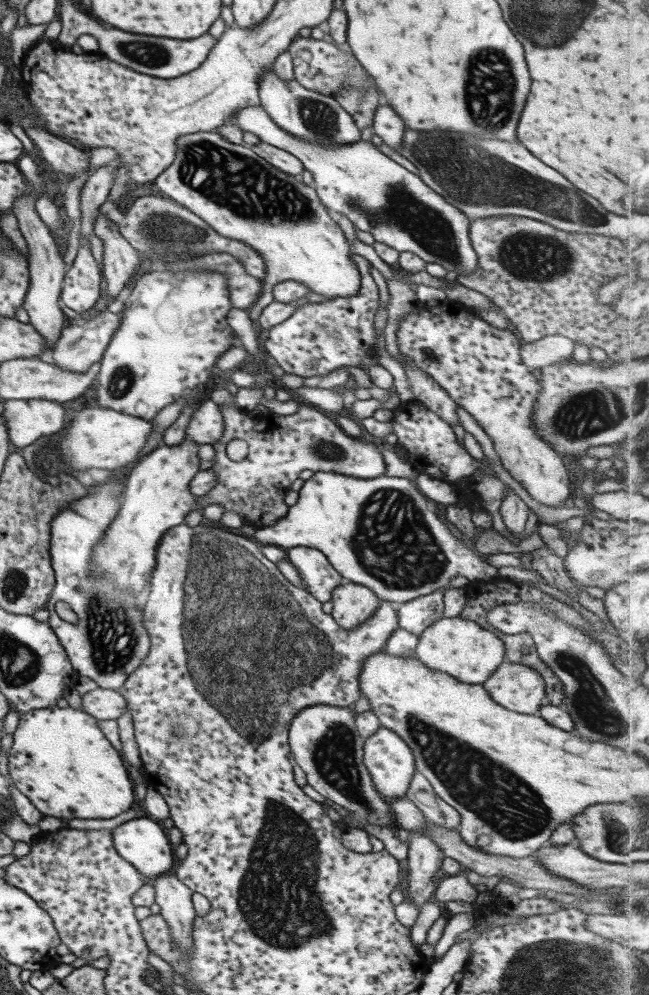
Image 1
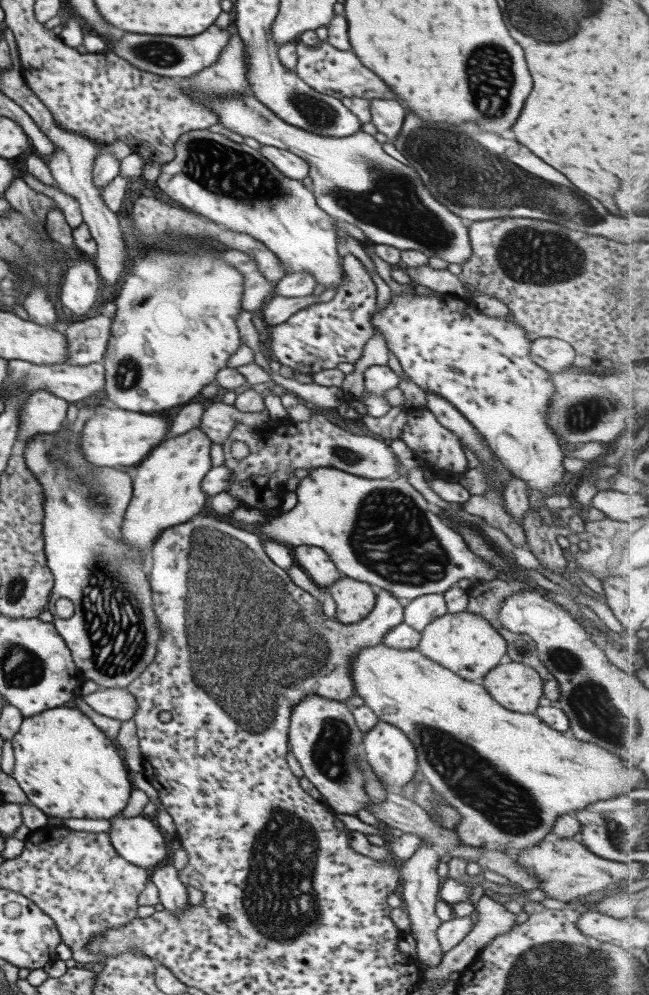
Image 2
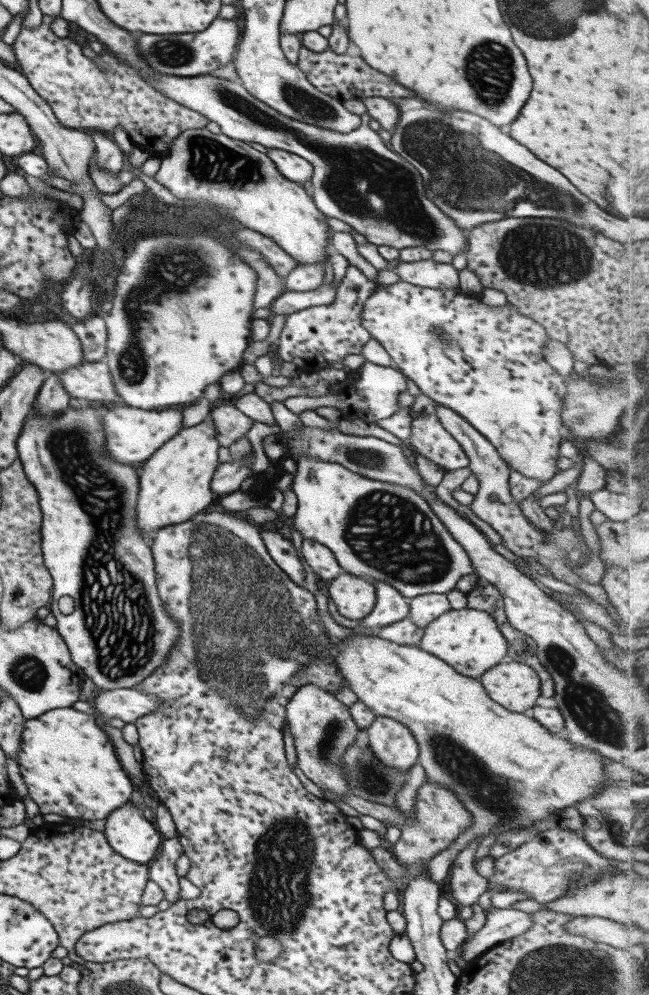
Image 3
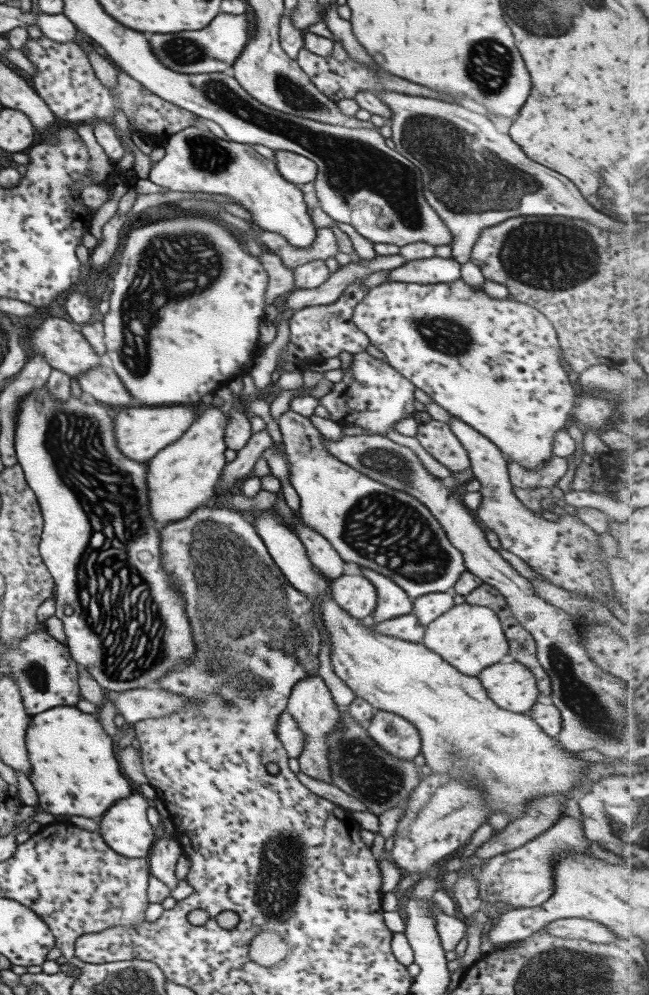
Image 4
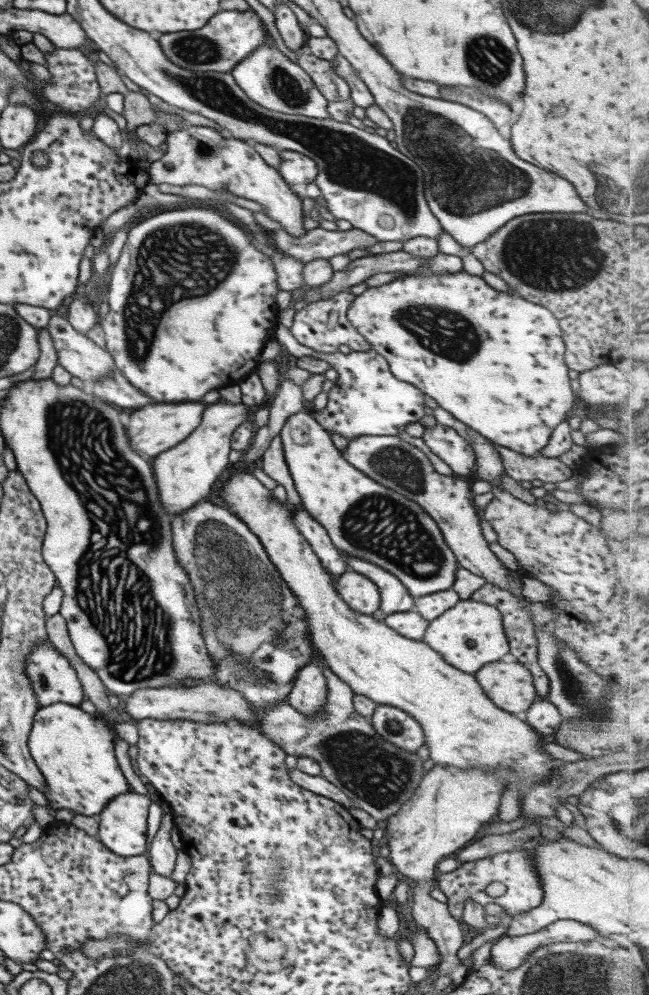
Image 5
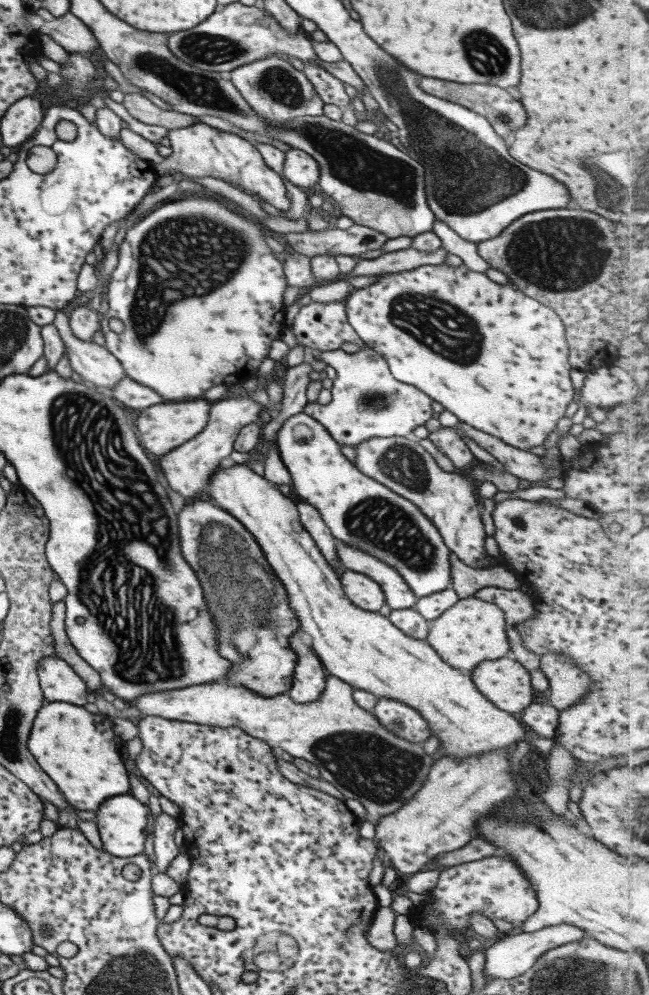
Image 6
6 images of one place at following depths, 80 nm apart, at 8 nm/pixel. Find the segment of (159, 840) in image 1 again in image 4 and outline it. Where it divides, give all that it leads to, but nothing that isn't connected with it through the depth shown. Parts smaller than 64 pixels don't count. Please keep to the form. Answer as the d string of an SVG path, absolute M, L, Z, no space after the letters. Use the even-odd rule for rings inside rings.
M134 792L128 798L123 798L123 800L117 801L113 806L109 806L109 809L105 810L103 816L100 817L98 834L103 839L103 842L113 852L120 854L122 857L147 857L148 852L152 848L153 839L158 834L158 831L151 829L151 825L147 823L145 818L147 808L146 799Z

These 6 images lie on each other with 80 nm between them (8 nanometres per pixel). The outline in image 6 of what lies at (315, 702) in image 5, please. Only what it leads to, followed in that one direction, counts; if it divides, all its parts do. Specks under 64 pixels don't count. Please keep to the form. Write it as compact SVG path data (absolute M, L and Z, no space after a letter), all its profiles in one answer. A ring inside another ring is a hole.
M296 632L288 636L288 643L297 660L292 670L290 687L285 693L293 702L304 705L314 701L324 689L325 668L312 648L303 644Z

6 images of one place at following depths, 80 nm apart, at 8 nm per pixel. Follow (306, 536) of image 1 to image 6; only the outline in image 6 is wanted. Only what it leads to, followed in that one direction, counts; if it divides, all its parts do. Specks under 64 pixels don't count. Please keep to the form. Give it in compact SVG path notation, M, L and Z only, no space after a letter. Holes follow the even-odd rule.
M298 412L285 419L277 430L273 441L283 466L290 474L291 485L301 500L317 510L321 520L329 528L336 541L354 546L373 558L382 560L386 565L395 569L408 584L417 598L443 590L450 580L448 554L450 551L442 542L437 529L429 519L412 503L401 498L392 490L372 478L365 476L355 465L345 459L339 445L327 429L308 414Z

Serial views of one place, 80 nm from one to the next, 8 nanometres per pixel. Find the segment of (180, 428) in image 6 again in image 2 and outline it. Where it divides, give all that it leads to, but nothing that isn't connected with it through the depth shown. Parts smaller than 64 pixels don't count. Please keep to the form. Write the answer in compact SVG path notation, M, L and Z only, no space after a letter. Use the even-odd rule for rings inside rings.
M95 408L95 416L91 416L80 435L80 449L82 455L86 458L88 463L97 465L98 467L115 467L131 466L141 462L150 452L155 448L166 436L168 436L169 427L171 426L172 419L169 417L153 414L143 414L130 410L123 410L120 408Z

